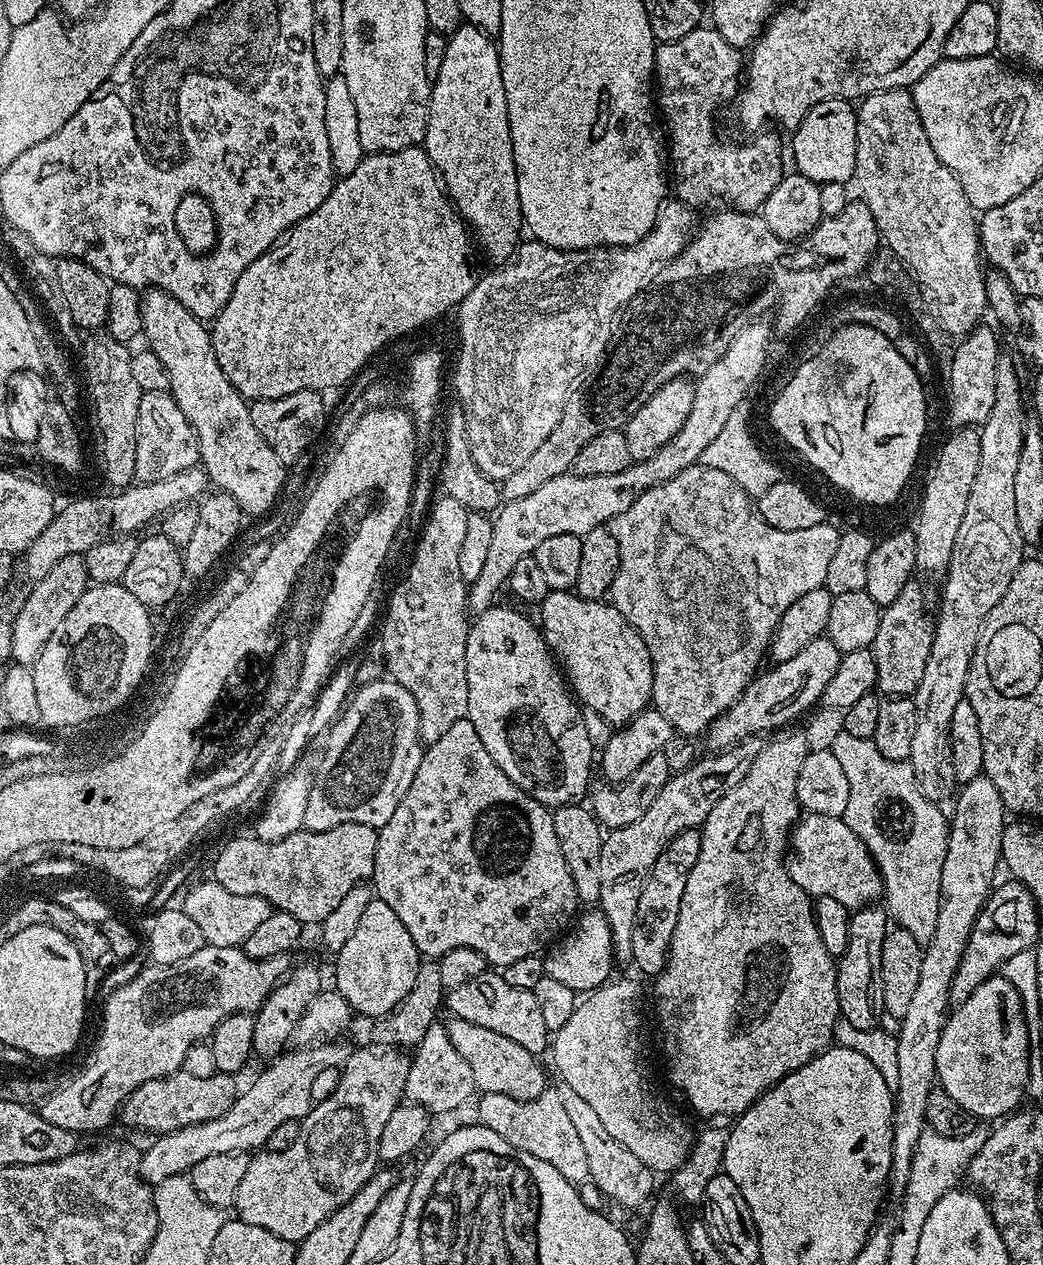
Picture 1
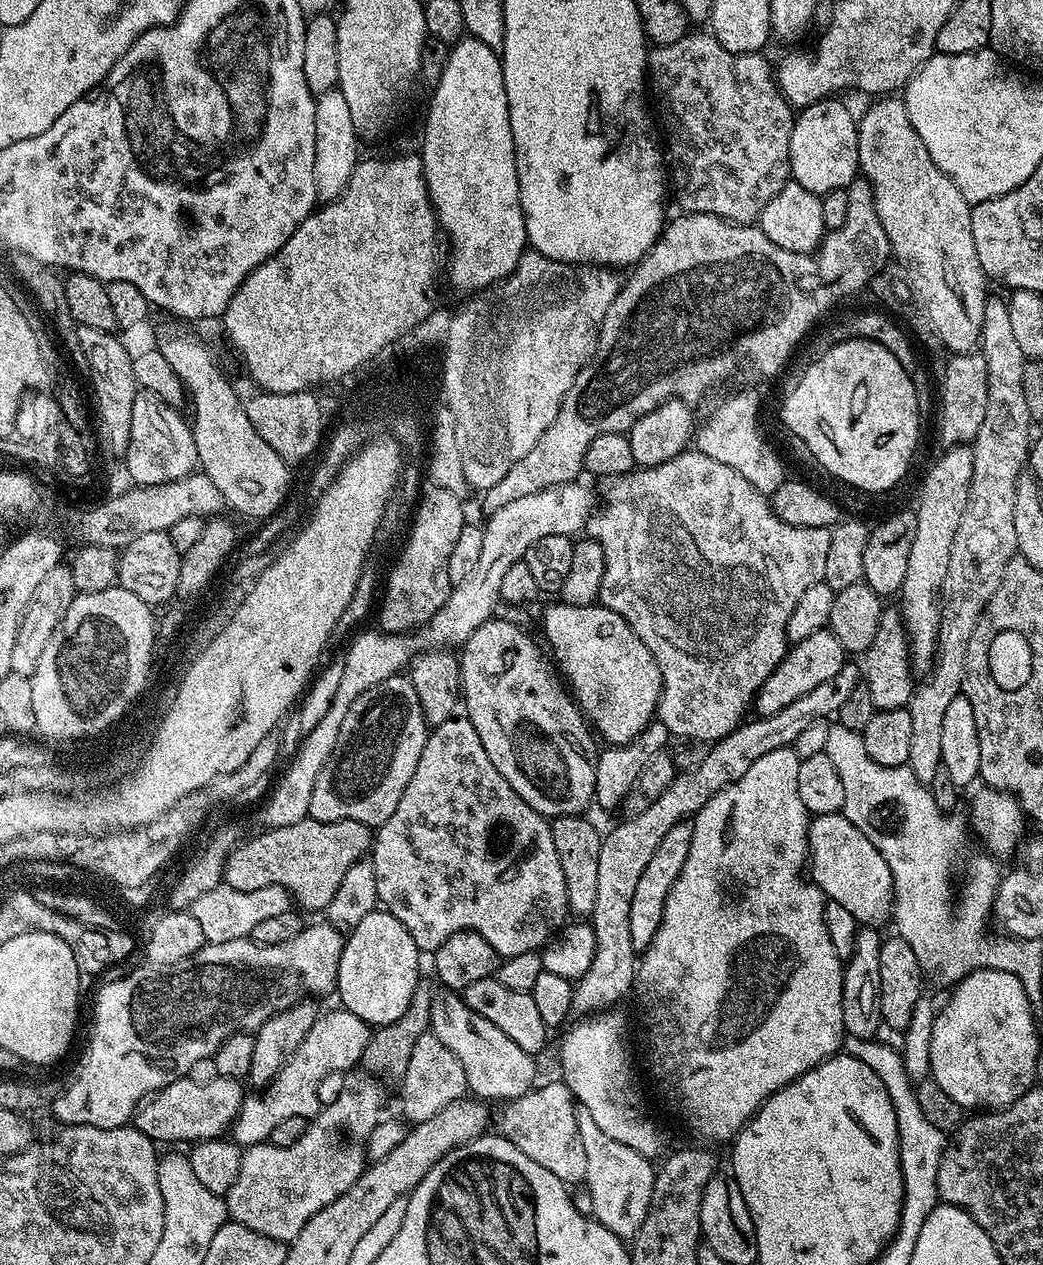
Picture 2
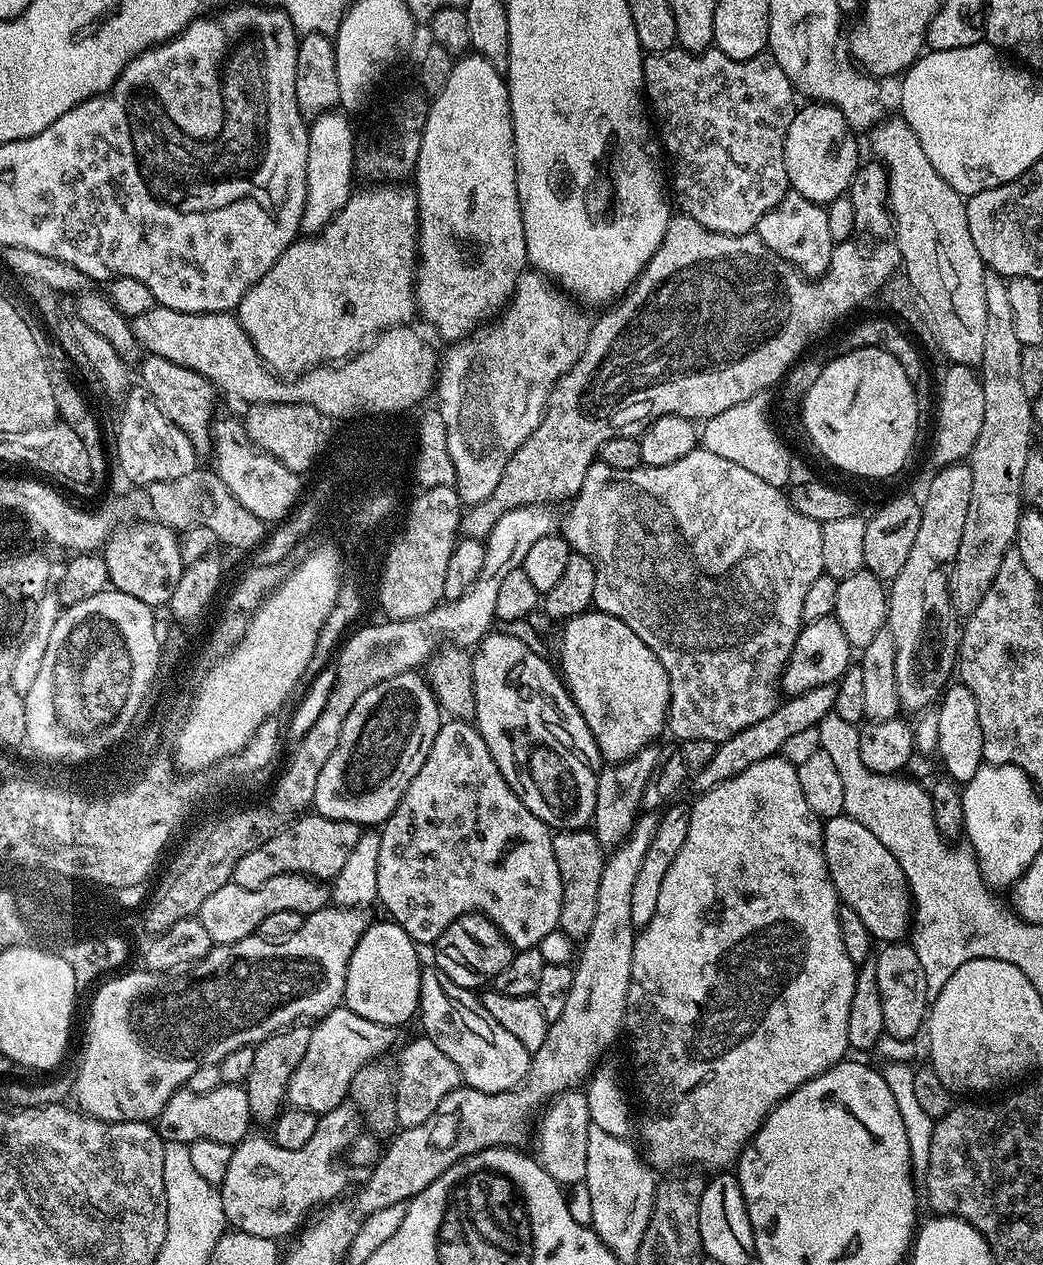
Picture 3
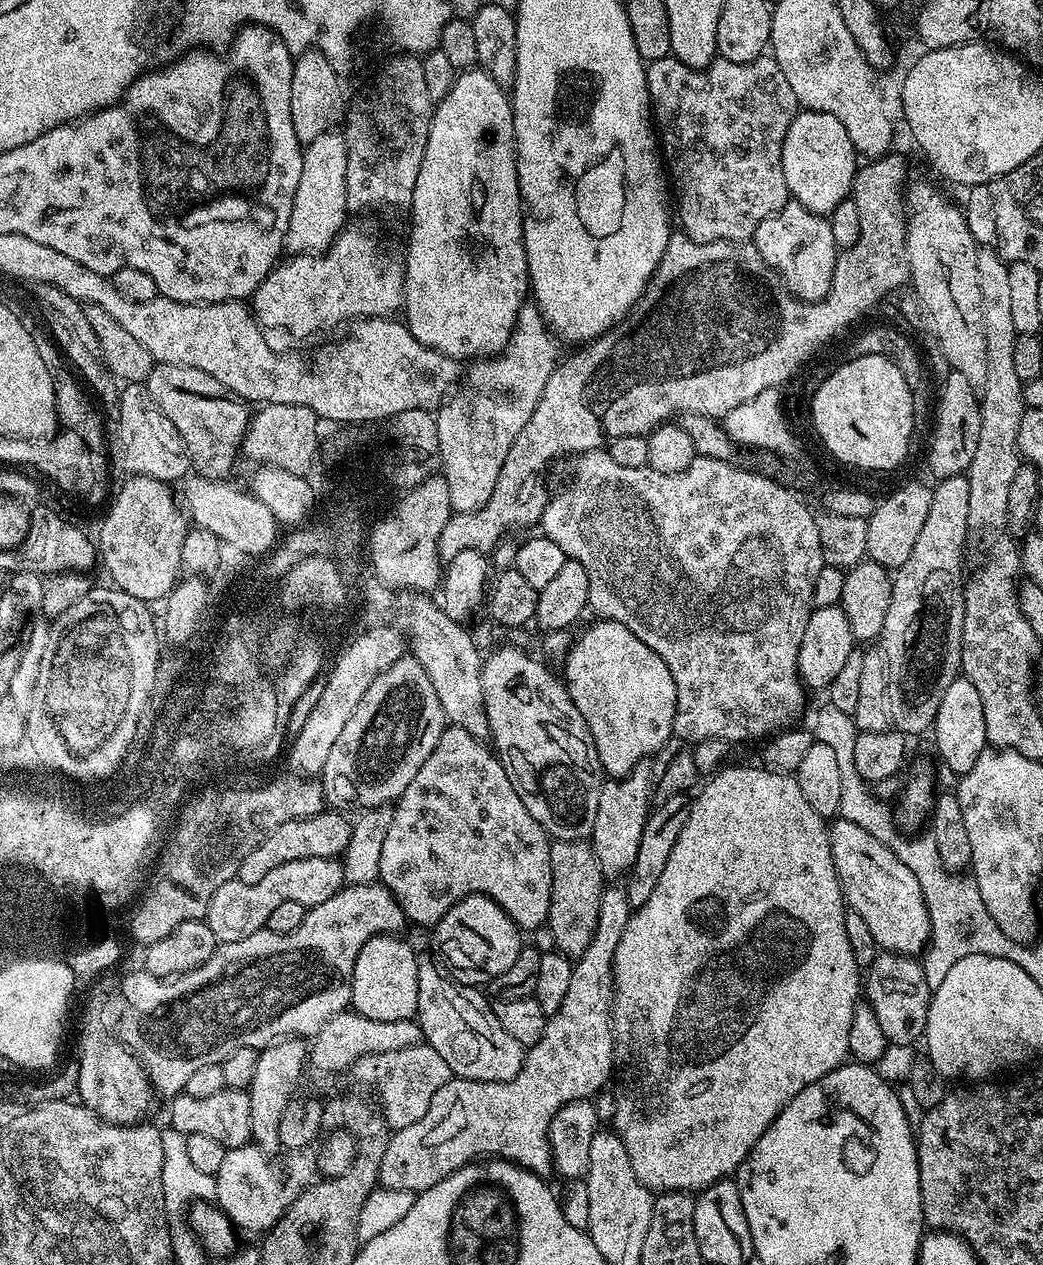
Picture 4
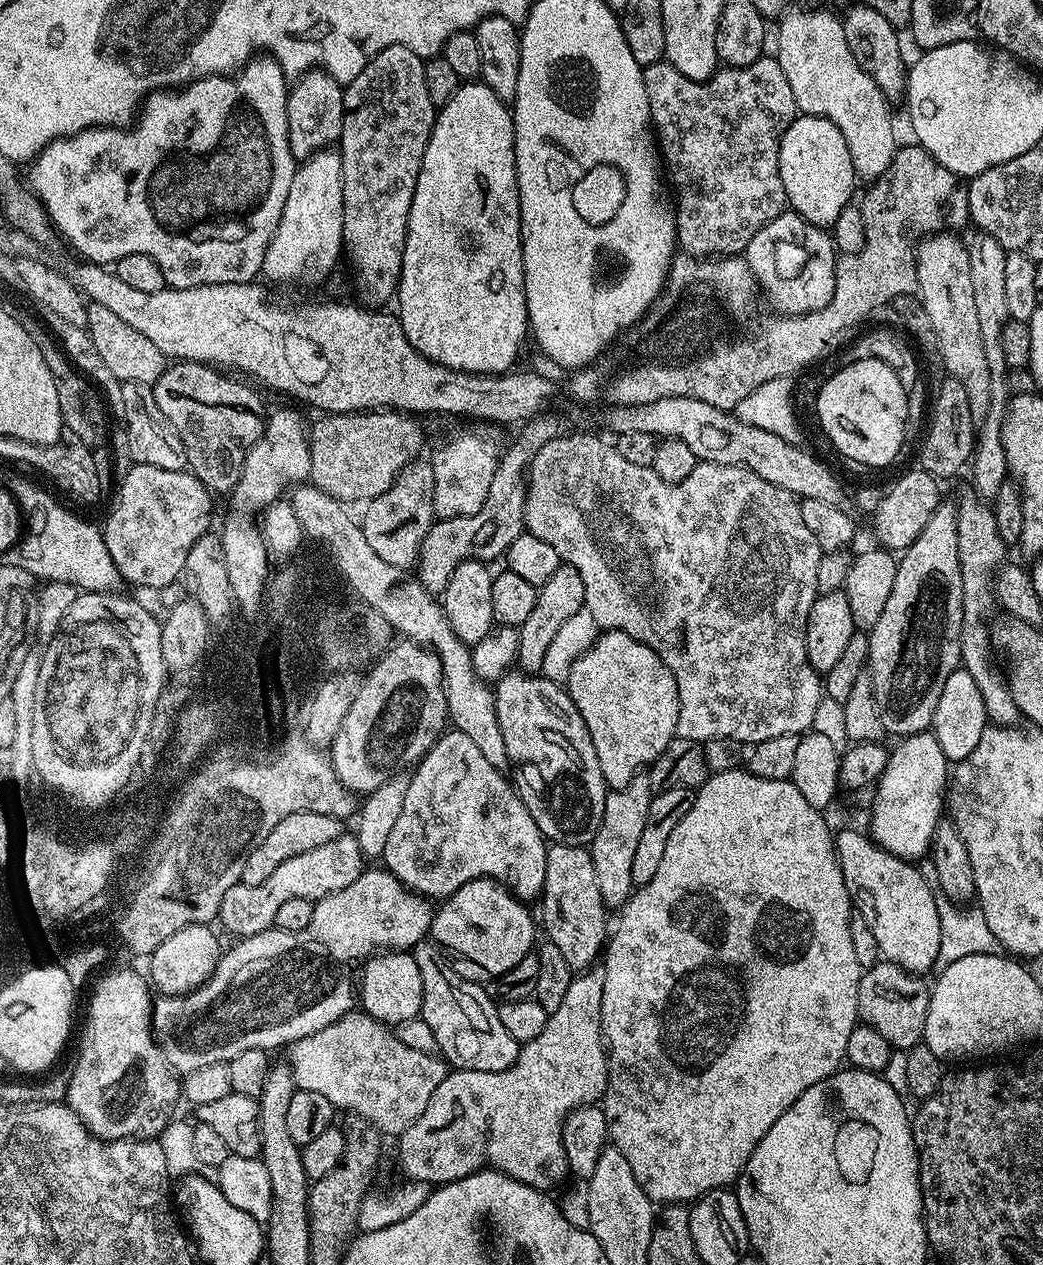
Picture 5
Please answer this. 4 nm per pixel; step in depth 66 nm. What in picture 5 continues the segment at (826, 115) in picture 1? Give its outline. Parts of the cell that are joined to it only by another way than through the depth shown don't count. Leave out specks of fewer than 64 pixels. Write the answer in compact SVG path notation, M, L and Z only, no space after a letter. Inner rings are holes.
M797 115L780 140L778 166L788 199L787 207L814 226L831 229L838 214L853 203L852 191L858 185L858 177L850 158L850 146L846 146L842 130L824 116Z

